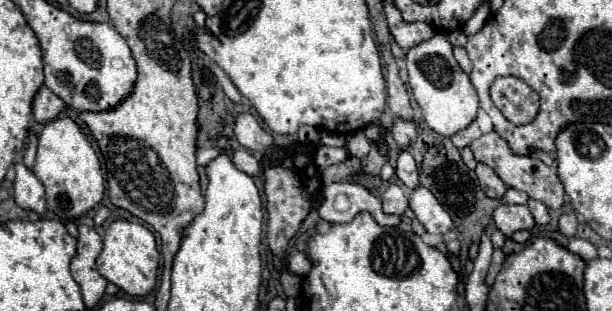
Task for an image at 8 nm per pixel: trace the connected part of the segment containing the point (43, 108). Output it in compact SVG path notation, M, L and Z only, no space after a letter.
M41 86L33 100L33 116L39 122L49 122L57 118L59 112L65 110L65 104L59 96L55 96L47 86Z

